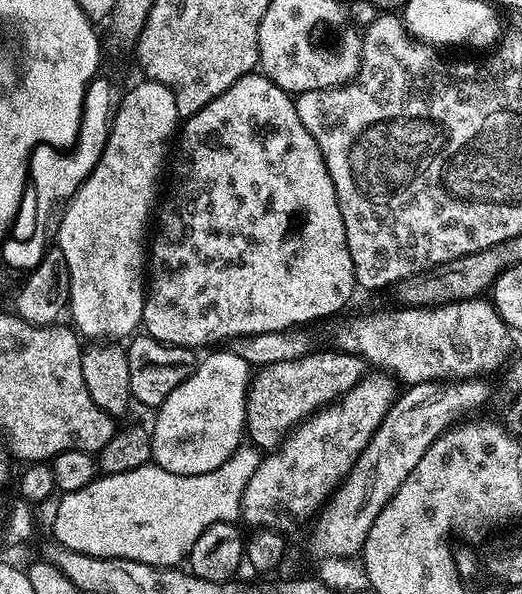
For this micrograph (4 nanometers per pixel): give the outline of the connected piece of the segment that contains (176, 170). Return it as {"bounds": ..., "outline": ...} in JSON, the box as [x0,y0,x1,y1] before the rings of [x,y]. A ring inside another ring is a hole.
{"bounds":[141,71,357,351],"outline":[[[259,71],[239,77],[233,87],[217,95],[217,99],[205,103],[201,111],[182,122],[177,133],[177,148],[173,153],[169,177],[170,173],[171,186],[168,189],[166,186],[165,196],[157,209],[157,224],[149,241],[149,280],[145,285],[141,322],[146,336],[166,345],[180,345],[195,351],[198,350],[198,345],[211,345],[214,341],[244,337],[247,333],[286,333],[296,327],[303,327],[299,325],[319,321],[322,317],[334,318],[346,310],[343,308],[350,303],[351,296],[357,293],[357,286],[353,259],[349,255],[349,243],[345,239],[345,223],[341,219],[341,207],[337,203],[333,179],[321,155],[321,147],[317,147],[317,139],[313,139],[313,135],[305,131],[305,123],[301,123],[301,115],[297,115],[295,97],[292,94],[274,85]]]}

